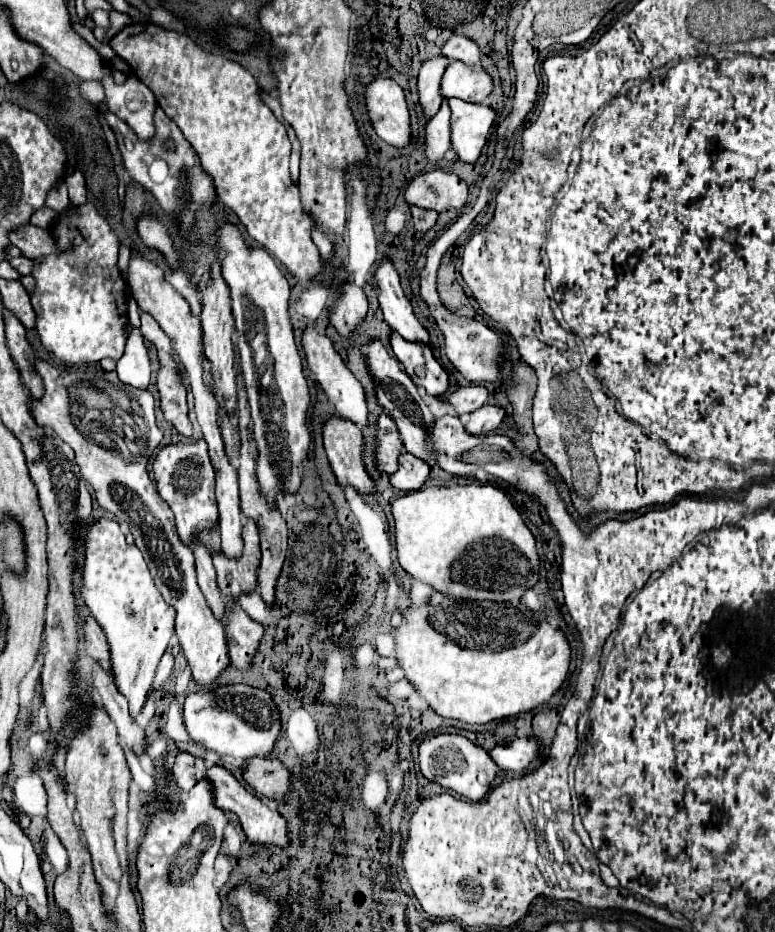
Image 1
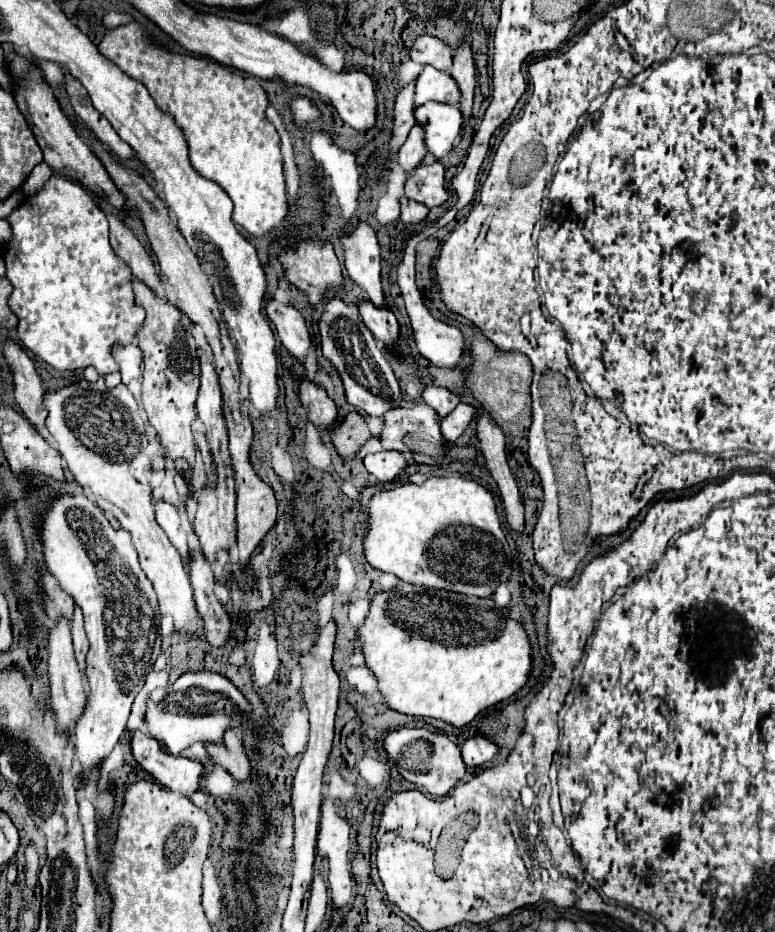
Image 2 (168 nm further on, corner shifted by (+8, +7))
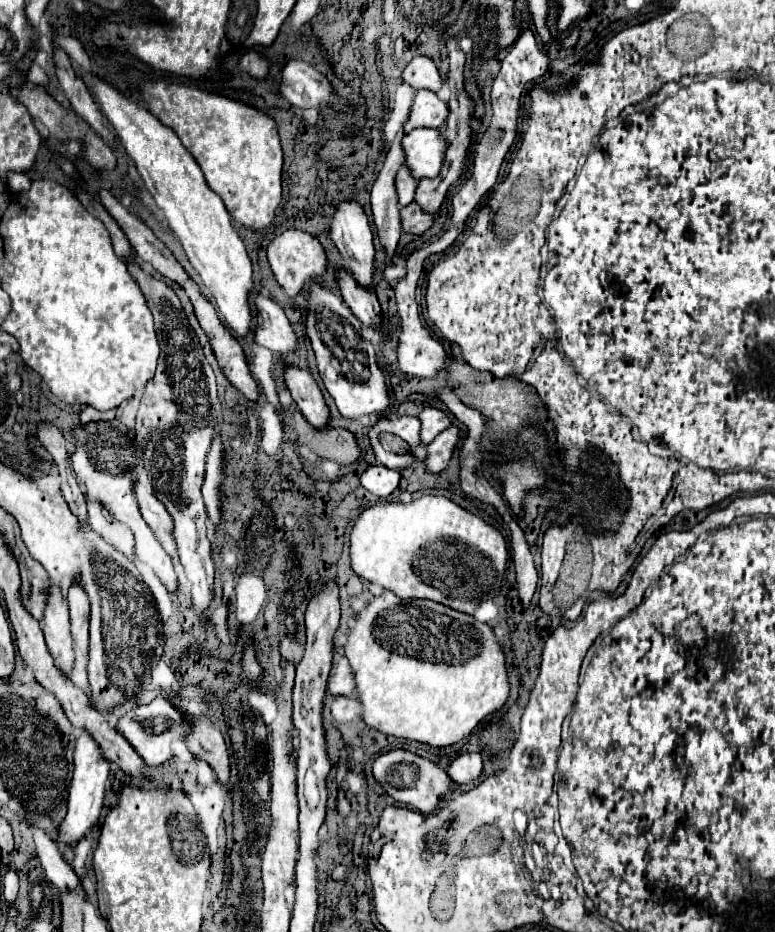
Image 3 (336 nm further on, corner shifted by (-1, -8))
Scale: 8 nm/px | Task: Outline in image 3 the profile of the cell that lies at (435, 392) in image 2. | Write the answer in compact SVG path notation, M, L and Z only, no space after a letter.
M427 407L419 413L419 421L421 421L421 431L419 431L419 437L423 439L423 445L431 443L441 431L445 431L449 425L451 425L451 419L447 413L439 411L439 409L433 409L433 407Z

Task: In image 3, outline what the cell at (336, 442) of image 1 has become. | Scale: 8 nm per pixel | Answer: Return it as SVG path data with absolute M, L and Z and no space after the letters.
M285 365L283 379L285 379L285 385L287 385L295 405L303 413L303 417L317 429L327 427L329 409L325 405L321 389L317 387L311 373L307 369L299 369L295 365Z

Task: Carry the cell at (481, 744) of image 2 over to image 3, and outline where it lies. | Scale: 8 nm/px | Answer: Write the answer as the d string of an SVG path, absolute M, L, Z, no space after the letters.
M463 753L463 755L457 755L447 765L447 775L457 785L475 781L481 775L481 755L479 753Z

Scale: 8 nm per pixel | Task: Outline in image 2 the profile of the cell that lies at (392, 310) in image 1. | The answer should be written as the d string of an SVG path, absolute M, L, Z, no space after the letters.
M360 222L352 234L340 238L346 254L346 270L350 278L368 294L368 300L378 304L378 308L388 308L386 294L382 290L382 274L380 274L380 244L376 240L376 232Z

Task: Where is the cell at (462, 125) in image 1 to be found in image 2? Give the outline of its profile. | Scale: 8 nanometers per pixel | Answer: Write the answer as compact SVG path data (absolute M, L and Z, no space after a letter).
M430 102L418 106L414 116L416 122L424 126L428 152L432 152L436 160L446 156L462 136L464 116L458 106Z

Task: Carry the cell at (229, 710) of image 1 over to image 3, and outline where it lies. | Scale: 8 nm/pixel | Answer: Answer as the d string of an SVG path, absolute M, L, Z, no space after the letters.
M157 697L147 705L139 705L133 713L125 713L119 717L115 729L131 743L131 747L135 747L137 755L151 767L163 765L165 761L169 761L173 757L171 753L171 741L173 739L185 739L187 733L187 723L183 719L183 715L165 699Z

